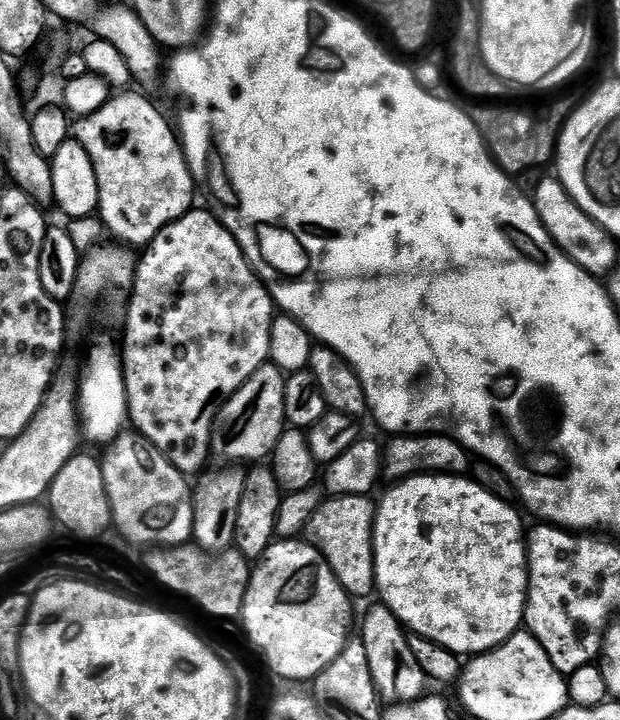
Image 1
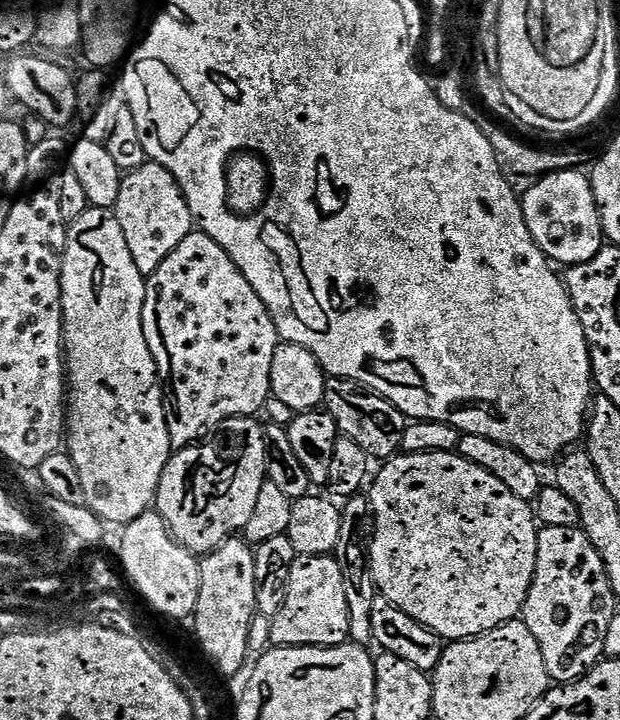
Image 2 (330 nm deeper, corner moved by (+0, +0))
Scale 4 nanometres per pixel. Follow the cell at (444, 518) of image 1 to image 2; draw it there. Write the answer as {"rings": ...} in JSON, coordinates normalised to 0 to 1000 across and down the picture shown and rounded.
{"rings":[[[661,628],[640,631],[631,639],[618,640],[613,657],[605,657],[598,668],[600,694],[597,693],[597,722],[606,729],[600,733],[600,756],[592,757],[590,776],[597,785],[600,807],[606,810],[608,824],[631,843],[648,847],[648,853],[661,853],[668,864],[681,864],[700,881],[706,881],[718,892],[756,889],[761,883],[776,883],[803,869],[819,867],[844,851],[845,838],[861,803],[865,771],[868,769],[868,724],[861,706],[853,696],[835,692],[829,681],[821,681],[811,669],[803,669],[797,658],[777,653],[777,647],[765,647],[752,636],[735,628]]]}

